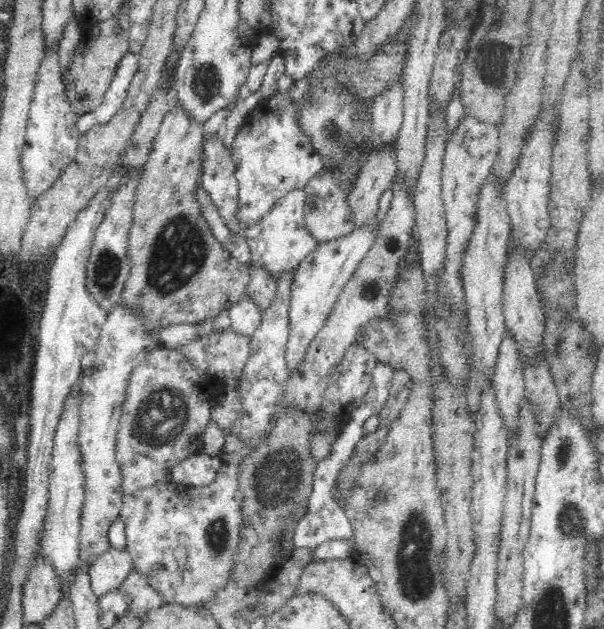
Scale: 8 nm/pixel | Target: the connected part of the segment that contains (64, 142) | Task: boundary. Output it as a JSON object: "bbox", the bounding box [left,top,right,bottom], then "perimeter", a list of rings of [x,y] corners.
{"bbox":[21,46,81,198],"perimeter":[[[58,46],[48,48],[38,70],[26,127],[25,143],[21,152],[22,179],[24,179],[27,193],[32,198],[40,198],[44,192],[52,188],[52,184],[61,175],[66,165],[74,160],[81,137],[77,127],[79,116],[72,111],[70,101],[66,96],[66,87],[57,52]]]}

